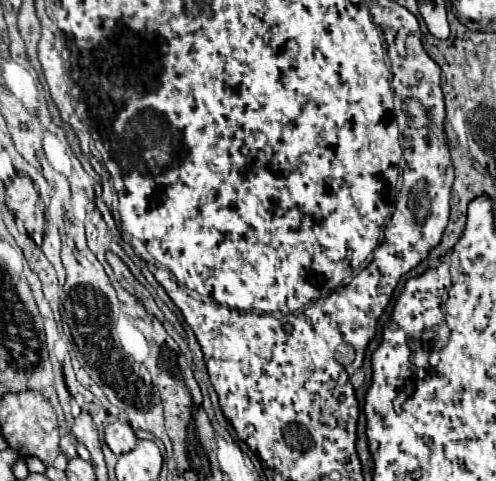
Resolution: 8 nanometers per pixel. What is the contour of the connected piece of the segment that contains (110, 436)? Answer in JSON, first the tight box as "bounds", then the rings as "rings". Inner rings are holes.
{"bounds":[104,422,138,456],"rings":[[[110,422],[110,424],[106,426],[104,440],[106,440],[108,448],[110,448],[116,456],[122,456],[122,454],[134,450],[136,444],[138,444],[138,438],[136,438],[136,434],[132,432],[130,424],[122,424],[122,422]]]}

